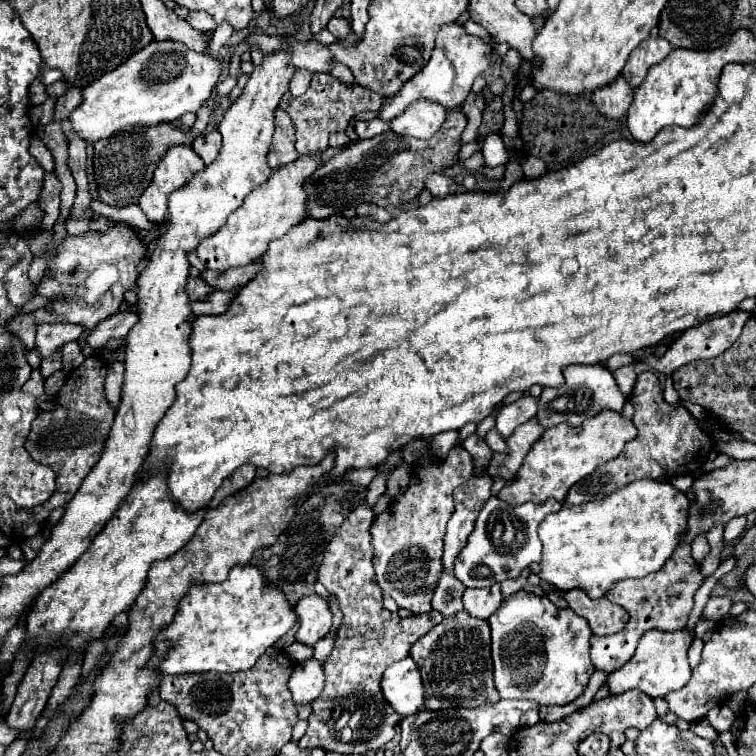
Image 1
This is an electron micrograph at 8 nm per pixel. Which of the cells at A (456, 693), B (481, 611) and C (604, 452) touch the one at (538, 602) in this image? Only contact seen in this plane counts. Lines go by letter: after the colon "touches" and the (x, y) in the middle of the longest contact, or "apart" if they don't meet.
A: touches (492, 661)
B: touches (496, 609)
C: apart

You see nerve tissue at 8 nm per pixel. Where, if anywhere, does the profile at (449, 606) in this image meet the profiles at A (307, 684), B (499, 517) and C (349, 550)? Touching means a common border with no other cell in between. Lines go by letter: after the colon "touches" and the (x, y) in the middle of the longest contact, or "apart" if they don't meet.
A: apart
B: touches (459, 580)
C: touches (439, 612)

